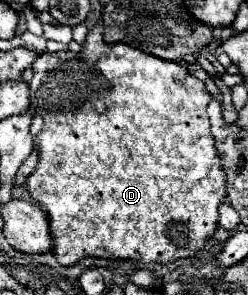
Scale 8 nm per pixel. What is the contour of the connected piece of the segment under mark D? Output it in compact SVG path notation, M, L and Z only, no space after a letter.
M102 19L96 21L96 25L88 31L86 41L82 43L80 53L72 51L60 51L60 53L42 53L32 63L34 77L30 81L30 107L56 107L50 113L42 113L44 117L44 129L36 135L36 149L38 149L38 165L30 173L26 185L30 195L40 203L40 207L46 211L50 219L50 231L52 231L52 243L54 243L54 255L66 257L64 265L68 265L70 259L80 261L82 257L106 257L106 259L142 259L144 263L170 263L180 257L192 257L198 249L204 247L204 241L214 233L218 223L218 207L226 199L224 189L224 173L220 169L220 159L212 141L210 133L210 121L208 121L208 101L212 95L204 87L204 83L188 73L186 67L180 63L164 61L160 57L152 57L140 49L132 49L124 43L106 43L104 37Z

